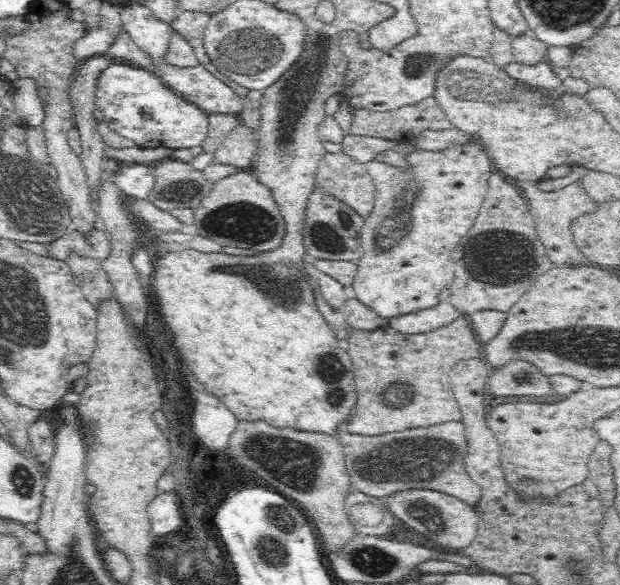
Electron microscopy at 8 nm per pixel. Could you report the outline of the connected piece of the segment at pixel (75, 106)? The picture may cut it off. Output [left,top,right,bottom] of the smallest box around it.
[68,55,112,131]

